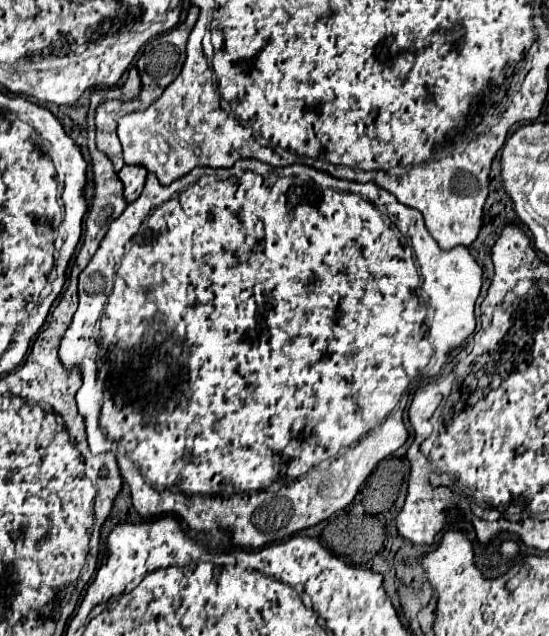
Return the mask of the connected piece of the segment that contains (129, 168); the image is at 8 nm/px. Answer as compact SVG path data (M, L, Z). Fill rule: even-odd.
M125 165L119 171L119 179L125 185L125 199L127 201L133 201L141 195L143 185L145 185L145 177L147 177L147 171L143 167L137 167L137 165Z

